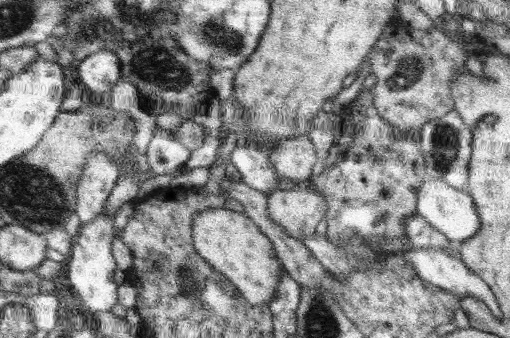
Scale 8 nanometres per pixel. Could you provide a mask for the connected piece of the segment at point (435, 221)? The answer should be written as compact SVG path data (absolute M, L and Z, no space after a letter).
M425 178L418 190L416 214L455 244L471 239L481 226L474 201L467 192L456 190L446 182L431 178Z

